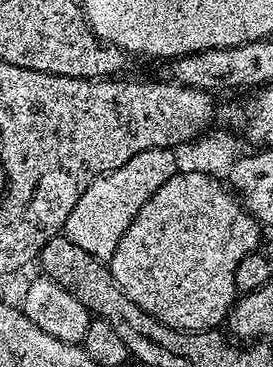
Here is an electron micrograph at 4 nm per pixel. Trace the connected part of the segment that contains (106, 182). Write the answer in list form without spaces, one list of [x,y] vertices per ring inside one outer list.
[[[162,149],[141,151],[117,171],[105,173],[89,183],[85,195],[77,199],[77,207],[69,211],[66,237],[77,243],[77,247],[89,251],[89,255],[93,255],[98,261],[110,262],[113,251],[117,251],[121,235],[125,235],[129,223],[133,223],[137,211],[141,211],[141,207],[155,194],[157,187],[161,187],[165,179],[163,157],[165,153]]]

